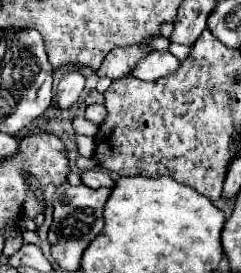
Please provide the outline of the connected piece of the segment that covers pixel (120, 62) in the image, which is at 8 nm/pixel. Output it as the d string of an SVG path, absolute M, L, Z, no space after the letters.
M133 45L129 49L113 49L101 63L101 67L97 69L97 75L101 77L109 77L113 81L117 79L123 79L129 75L129 71L137 65L139 59L143 59L145 55L149 55L151 51L139 47L139 45Z

